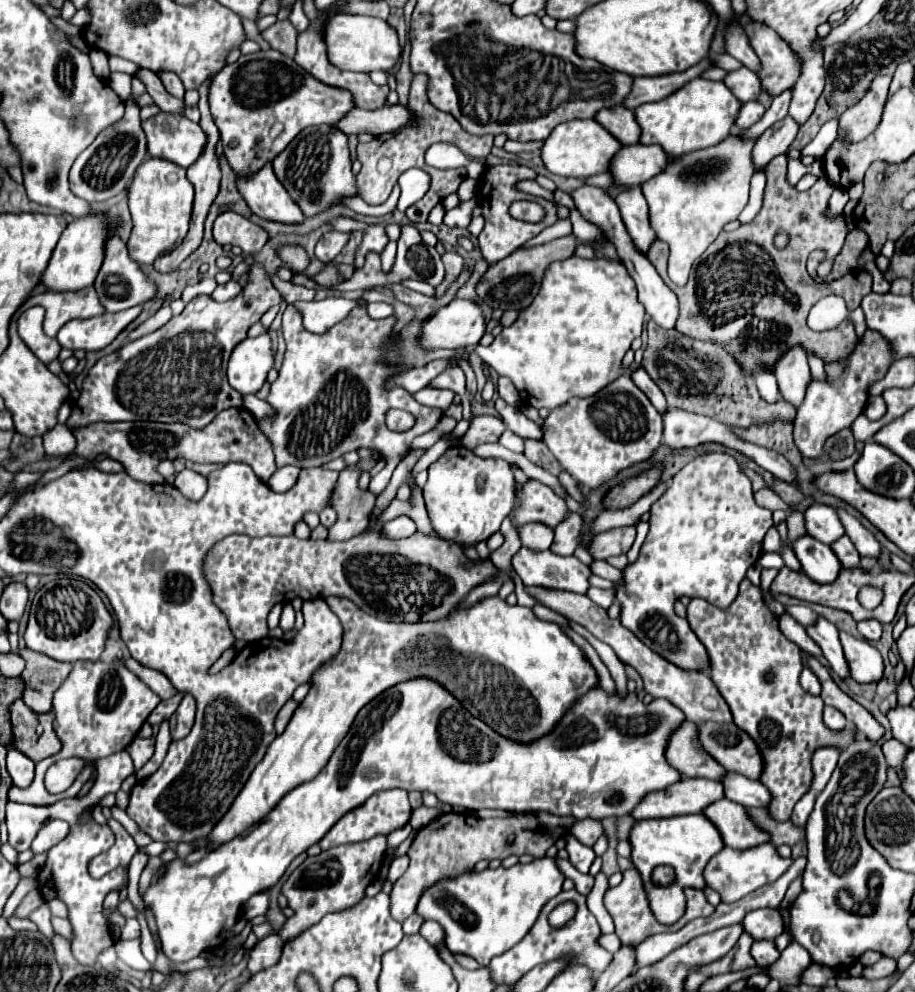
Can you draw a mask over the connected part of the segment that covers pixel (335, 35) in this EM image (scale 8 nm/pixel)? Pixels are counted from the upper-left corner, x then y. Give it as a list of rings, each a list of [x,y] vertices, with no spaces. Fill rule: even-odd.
[[[337,14],[327,22],[325,40],[327,40],[327,52],[331,64],[351,72],[373,72],[373,70],[387,72],[399,62],[399,54],[401,54],[397,30],[391,24],[387,24],[387,20],[375,16]]]

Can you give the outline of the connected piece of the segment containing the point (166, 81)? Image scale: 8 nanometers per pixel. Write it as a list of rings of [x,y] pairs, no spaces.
[[[159,72],[159,78],[163,82],[163,86],[167,88],[167,92],[179,100],[183,100],[183,94],[185,94],[185,88],[183,88],[183,82],[179,80],[177,74],[173,72]]]

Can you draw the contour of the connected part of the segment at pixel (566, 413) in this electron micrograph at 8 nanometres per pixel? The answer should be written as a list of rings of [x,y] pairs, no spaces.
[[[619,376],[615,382],[599,390],[599,394],[593,394],[589,398],[571,398],[567,404],[551,410],[541,430],[543,430],[543,442],[559,460],[561,468],[567,470],[583,486],[597,488],[601,482],[613,478],[619,470],[635,462],[647,460],[653,454],[653,450],[661,444],[663,422],[661,422],[661,414],[655,410],[655,406],[651,406],[651,402],[633,384],[633,380],[629,376]]]

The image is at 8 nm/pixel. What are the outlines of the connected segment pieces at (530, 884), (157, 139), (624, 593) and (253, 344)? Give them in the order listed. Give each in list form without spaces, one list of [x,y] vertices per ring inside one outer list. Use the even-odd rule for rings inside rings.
[[[537,858],[529,864],[515,864],[497,870],[481,872],[465,870],[455,878],[441,878],[437,886],[429,886],[417,904],[417,914],[423,920],[435,920],[445,930],[447,948],[457,954],[473,956],[481,966],[487,966],[493,956],[513,948],[531,930],[539,910],[561,892],[565,876],[557,868],[555,858]]]
[[[159,112],[143,122],[143,130],[147,134],[149,156],[169,160],[183,168],[197,162],[203,146],[207,146],[207,134],[201,126],[181,114]]]
[[[709,452],[697,456],[673,476],[673,482],[667,492],[651,506],[649,524],[651,528],[641,546],[637,562],[627,564],[621,572],[621,580],[613,584],[615,602],[619,602],[621,606],[619,620],[645,646],[649,646],[653,652],[673,662],[675,666],[685,670],[709,672],[707,650],[703,648],[695,632],[689,628],[689,622],[675,614],[673,606],[681,596],[705,598],[717,608],[731,606],[731,602],[737,598],[739,582],[745,578],[747,568],[753,566],[761,556],[763,536],[773,526],[771,510],[765,510],[755,504],[751,482],[731,454]]]
[[[267,334],[257,338],[245,338],[235,346],[229,364],[227,364],[227,380],[229,384],[241,392],[257,394],[267,378],[267,372],[273,368],[273,350]]]

